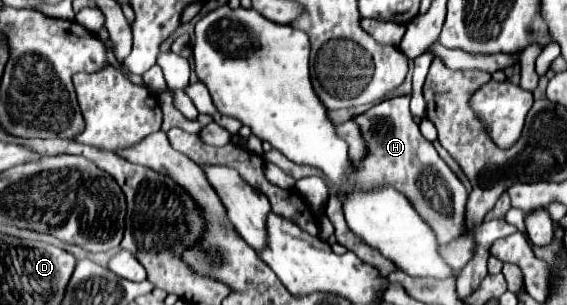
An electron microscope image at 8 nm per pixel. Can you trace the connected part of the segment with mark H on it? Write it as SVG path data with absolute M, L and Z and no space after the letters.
M410 97L386 99L354 119L362 127L366 143L370 143L370 155L364 159L364 167L358 173L358 183L362 183L362 187L374 187L378 183L398 187L398 191L408 195L408 199L414 203L414 209L430 223L430 227L434 227L438 243L446 245L468 231L468 191L454 171L440 159L434 145L422 137L408 105Z

